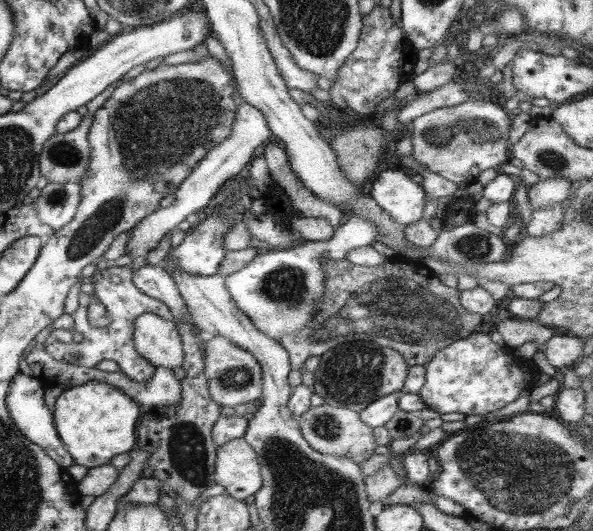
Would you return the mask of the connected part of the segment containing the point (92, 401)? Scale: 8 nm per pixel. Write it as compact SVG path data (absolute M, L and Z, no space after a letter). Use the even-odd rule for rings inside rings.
M90 381L63 391L55 403L54 425L58 437L76 464L98 467L108 464L114 455L129 453L137 445L136 426L143 407L122 390L102 381Z

